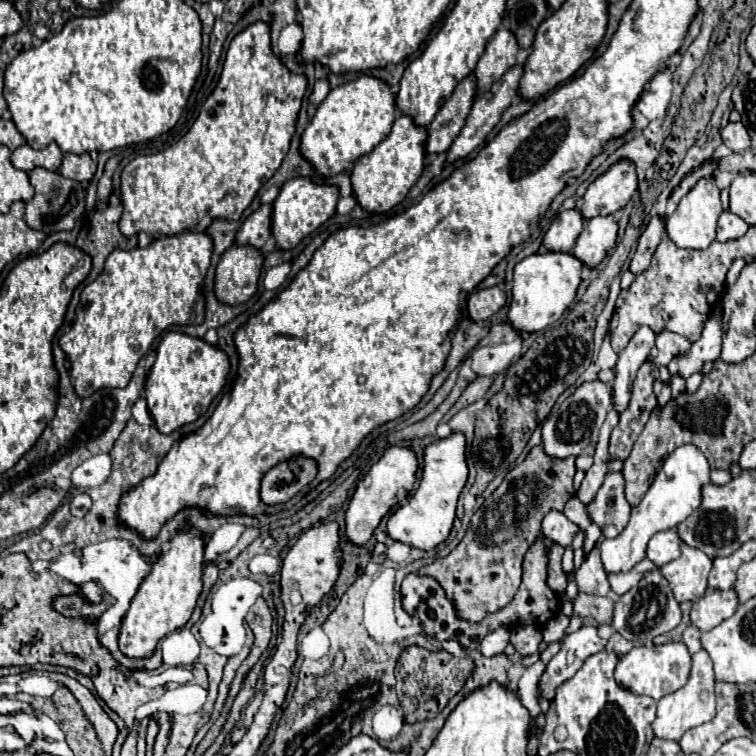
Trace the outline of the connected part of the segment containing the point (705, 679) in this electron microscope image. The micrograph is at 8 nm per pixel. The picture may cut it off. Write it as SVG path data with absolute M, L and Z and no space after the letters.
M705 650L693 654L693 668L687 684L673 694L663 696L657 702L657 718L653 722L653 732L657 738L665 740L679 740L683 732L705 724L715 718L715 676L713 676L713 662Z

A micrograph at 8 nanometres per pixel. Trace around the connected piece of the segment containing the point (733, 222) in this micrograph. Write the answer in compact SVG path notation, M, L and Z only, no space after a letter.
M723 212L719 218L719 224L717 224L717 240L727 242L727 240L741 238L747 232L747 228L749 228L749 224L743 218L739 218L733 212Z

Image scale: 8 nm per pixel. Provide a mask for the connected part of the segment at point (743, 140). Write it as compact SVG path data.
M729 122L723 130L721 130L721 136L723 136L723 144L733 150L733 152L741 152L741 150L747 150L751 148L751 138L749 138L749 132L745 130L745 126L741 122Z

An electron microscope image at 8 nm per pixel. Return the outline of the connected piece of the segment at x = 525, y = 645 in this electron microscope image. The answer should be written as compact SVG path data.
M533 624L513 628L513 632L511 632L511 644L515 646L515 650L517 650L521 656L531 656L531 654L535 654L541 640L543 640L541 630L539 630L537 626L533 626Z

